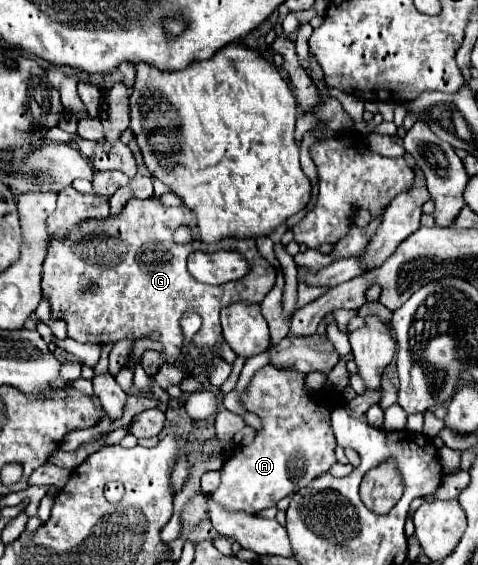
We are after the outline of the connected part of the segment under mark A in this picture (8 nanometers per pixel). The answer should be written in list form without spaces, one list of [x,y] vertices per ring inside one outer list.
[[[263,367],[255,373],[249,387],[241,395],[245,409],[259,415],[263,419],[263,429],[257,433],[255,441],[247,447],[239,447],[221,467],[221,483],[211,499],[231,511],[243,511],[255,515],[267,507],[275,507],[283,497],[297,493],[303,489],[311,479],[329,471],[329,467],[337,461],[335,459],[335,435],[331,433],[329,425],[329,411],[319,409],[319,397],[307,395],[303,389],[305,375],[293,369],[277,369],[277,367]]]

